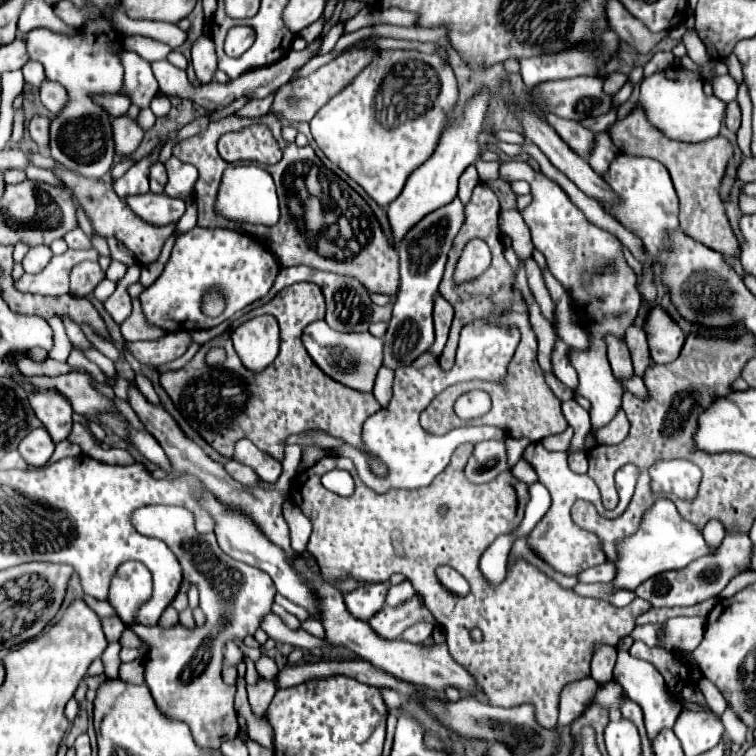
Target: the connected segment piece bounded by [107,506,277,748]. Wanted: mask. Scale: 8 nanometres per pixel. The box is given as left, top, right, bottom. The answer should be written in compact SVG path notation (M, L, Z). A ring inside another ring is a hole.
M143 506L131 514L135 530L149 538L167 542L183 568L183 578L197 586L199 606L207 616L203 628L187 630L179 624L173 628L147 628L135 620L139 608L149 602L153 594L152 575L140 562L128 561L117 568L107 602L127 628L135 630L141 640L151 644L145 660L145 684L149 686L159 710L173 720L185 722L199 746L219 748L223 740L231 740L239 732L233 708L235 686L227 686L221 680L223 648L233 638L255 634L261 618L271 610L277 590L273 580L259 568L241 564L227 554L221 554L221 550L213 550L213 532L197 536L194 527L191 534L190 523L194 524L193 514L177 506ZM195 537L197 542L191 544Z

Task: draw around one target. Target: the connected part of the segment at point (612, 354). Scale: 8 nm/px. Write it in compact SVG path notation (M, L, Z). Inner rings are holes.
M605 336L605 344L607 344L609 362L611 362L611 368L613 368L613 374L617 376L617 380L631 376L633 368L631 368L631 352L629 352L627 344L617 336Z

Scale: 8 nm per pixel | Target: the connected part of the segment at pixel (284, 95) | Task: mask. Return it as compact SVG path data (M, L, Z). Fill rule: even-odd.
M351 50L343 56L339 56L337 60L321 66L313 74L287 82L285 86L279 88L271 110L277 114L283 114L287 120L293 120L293 122L309 122L321 106L325 106L337 92L341 92L373 60L373 56L375 56L375 52L371 52L371 50ZM289 98L293 98L295 102L291 102Z

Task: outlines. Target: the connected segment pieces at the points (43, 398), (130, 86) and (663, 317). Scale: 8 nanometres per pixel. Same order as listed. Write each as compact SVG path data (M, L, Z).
M57 388L29 392L29 404L35 416L43 422L43 426L51 434L53 442L61 442L69 436L73 424L71 420L73 408Z
M123 52L125 84L121 94L129 94L133 104L147 108L153 96L159 92L159 84L151 72L151 64L137 52Z
M661 304L649 310L643 328L647 332L649 350L655 364L673 362L679 356L685 342L685 334L679 324L661 308Z

